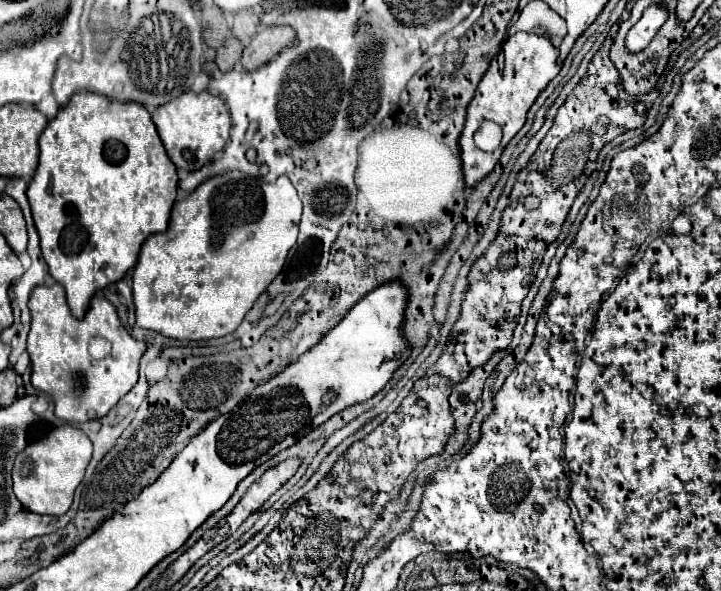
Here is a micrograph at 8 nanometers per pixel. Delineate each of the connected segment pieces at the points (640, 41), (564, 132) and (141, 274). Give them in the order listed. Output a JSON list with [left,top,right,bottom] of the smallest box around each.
[[626,5,668,53],[508,51,644,205],[132,171,302,339]]

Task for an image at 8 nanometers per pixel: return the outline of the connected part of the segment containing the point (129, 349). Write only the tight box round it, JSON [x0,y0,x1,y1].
[26,283,146,423]

